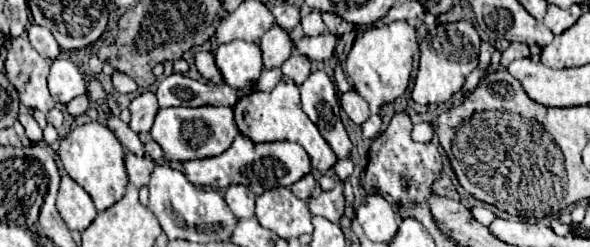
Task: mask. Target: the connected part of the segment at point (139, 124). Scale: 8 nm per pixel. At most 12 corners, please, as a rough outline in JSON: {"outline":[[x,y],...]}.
{"outline":[[142,92],[130,102],[130,128],[150,132],[160,106],[156,94]]}

